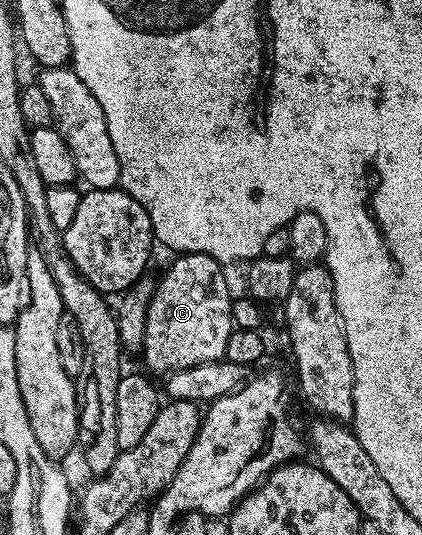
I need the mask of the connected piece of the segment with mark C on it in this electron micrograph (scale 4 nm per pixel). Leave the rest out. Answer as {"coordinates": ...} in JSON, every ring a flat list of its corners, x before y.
{"coordinates":[[180,254,168,266,168,271,155,283,152,298,146,312,146,330,142,357,152,370,167,376,174,370,190,368,194,364,218,362,224,358,226,340,230,340,234,329,232,324,232,304,234,294,228,291,225,267,205,254]]}

